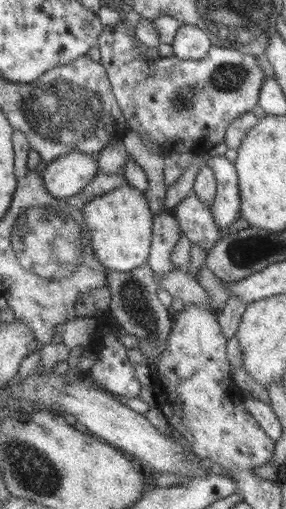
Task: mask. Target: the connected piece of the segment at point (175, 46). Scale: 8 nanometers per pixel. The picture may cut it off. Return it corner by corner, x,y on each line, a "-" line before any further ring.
182,24
177,28
173,37
171,52
183,60
199,60
203,58
210,49
208,34
199,30
196,26

